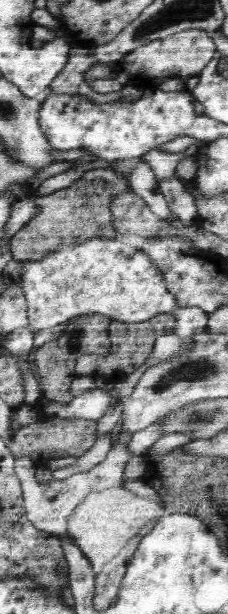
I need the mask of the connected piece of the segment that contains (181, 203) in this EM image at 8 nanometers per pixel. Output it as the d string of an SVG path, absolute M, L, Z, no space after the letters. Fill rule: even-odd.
M169 175L167 176L167 186L160 186L159 189L180 224L188 227L195 222L197 207L194 199L189 195L189 191L182 190L181 180Z

